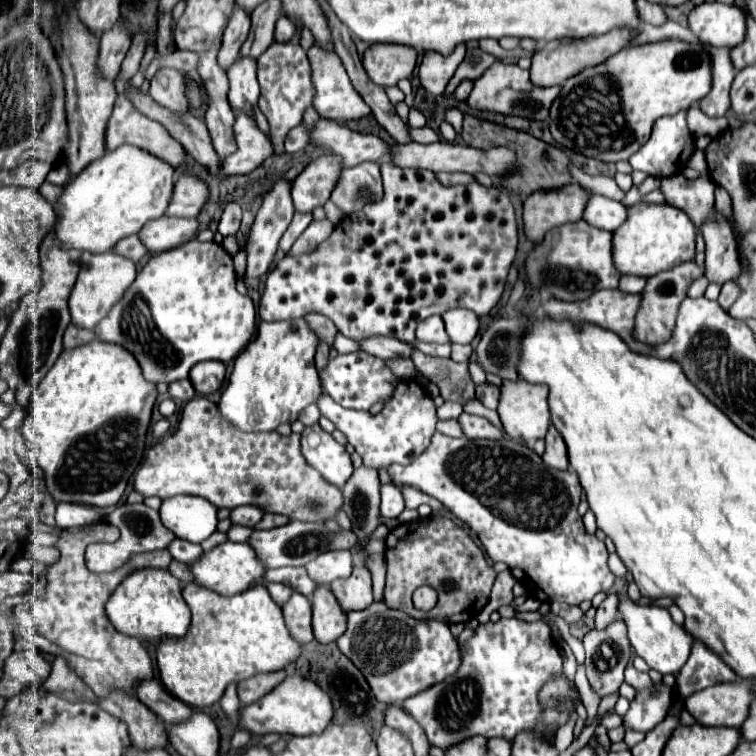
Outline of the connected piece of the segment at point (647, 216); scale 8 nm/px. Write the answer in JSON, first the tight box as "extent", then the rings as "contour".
{"extent":[613,203,695,277],"contour":[[[637,203],[627,209],[625,223],[613,231],[613,263],[621,275],[653,277],[659,271],[695,257],[695,227],[677,207],[661,203]]]}

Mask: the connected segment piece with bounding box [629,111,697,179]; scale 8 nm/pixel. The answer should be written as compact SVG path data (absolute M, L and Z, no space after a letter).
M679 111L677 115L667 115L667 117L659 117L653 125L653 133L649 137L649 141L637 151L631 155L629 163L633 169L639 169L639 171L645 171L649 173L651 177L657 177L657 179L663 179L663 177L671 177L671 175L677 175L679 169L683 169L683 163L695 153L695 139L685 123L685 111Z

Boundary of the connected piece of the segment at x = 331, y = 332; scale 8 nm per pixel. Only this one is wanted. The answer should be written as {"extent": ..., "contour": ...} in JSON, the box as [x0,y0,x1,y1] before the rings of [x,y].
{"extent":[305,313,339,349],"contour":[[[311,313],[311,315],[307,315],[305,319],[307,319],[309,325],[317,331],[317,335],[333,349],[333,343],[335,343],[335,337],[337,337],[339,331],[337,331],[335,325],[331,323],[331,319],[327,319],[327,317],[323,317],[323,315],[317,315],[317,313],[315,313],[315,315]]]}

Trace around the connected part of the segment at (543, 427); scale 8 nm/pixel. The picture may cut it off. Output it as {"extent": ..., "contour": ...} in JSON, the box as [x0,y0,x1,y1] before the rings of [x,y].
{"extent":[497,379,551,443],"contour":[[[517,379],[517,381],[503,381],[501,385],[501,397],[499,397],[499,407],[497,407],[501,425],[505,429],[505,433],[513,439],[513,441],[525,441],[525,443],[533,443],[537,439],[543,439],[551,421],[549,415],[549,405],[547,405],[547,387],[545,385],[533,385],[527,383],[525,379]]]}

